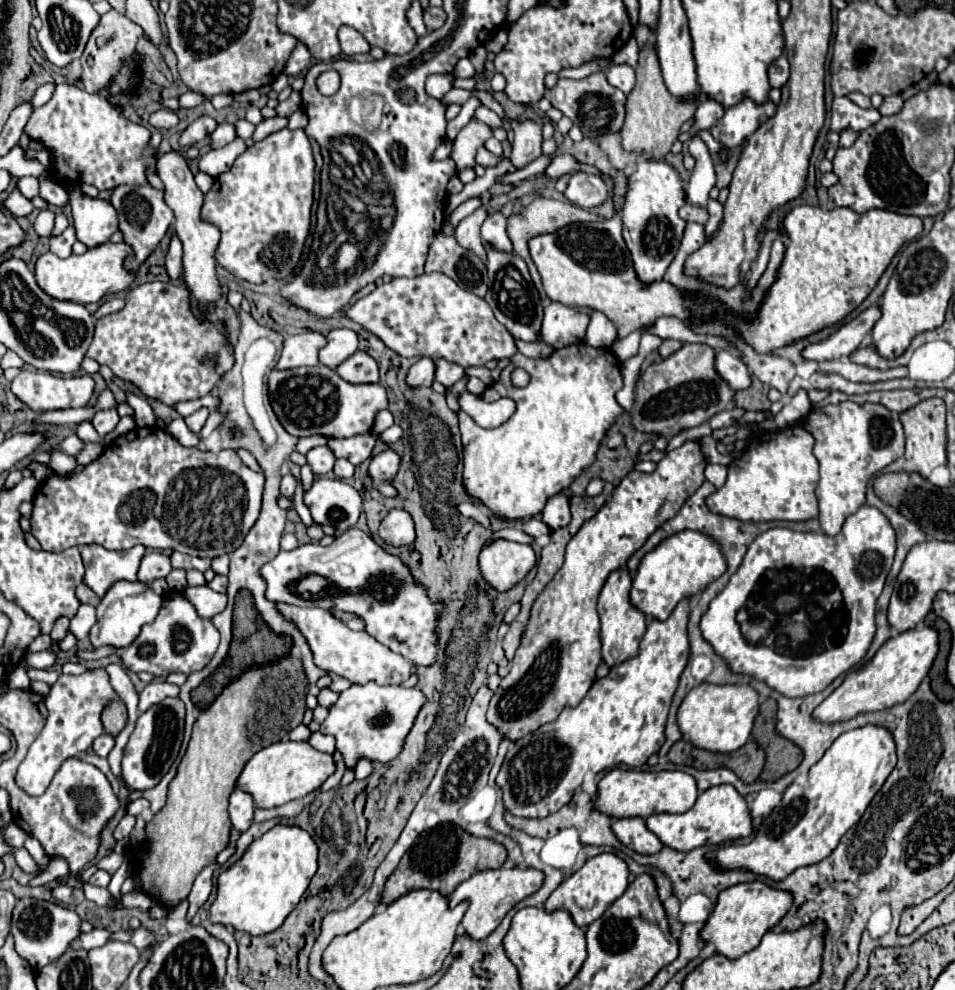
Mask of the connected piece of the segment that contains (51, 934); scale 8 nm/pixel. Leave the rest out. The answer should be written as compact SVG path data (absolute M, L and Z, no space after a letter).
M21 898L15 904L13 924L11 924L11 934L15 938L17 954L29 960L29 964L33 964L35 970L39 970L49 962L57 960L69 948L69 944L79 936L79 924L81 924L81 918L77 916L75 910L69 910L45 900Z

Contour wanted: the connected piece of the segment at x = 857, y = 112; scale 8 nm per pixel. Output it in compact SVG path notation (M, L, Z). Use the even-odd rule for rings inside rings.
M845 96L835 98L831 106L831 130L833 132L843 132L845 128L853 132L863 132L865 128L873 126L879 118L881 118L879 110L859 108Z

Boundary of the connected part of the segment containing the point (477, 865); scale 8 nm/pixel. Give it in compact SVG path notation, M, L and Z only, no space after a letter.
M443 824L439 828L423 832L417 838L417 842L413 844L413 848L409 848L409 852L405 852L399 866L395 868L395 872L389 876L389 880L385 884L381 902L391 904L397 898L401 898L403 894L407 894L411 890L421 890L421 888L437 890L443 896L449 896L461 882L465 882L475 872L501 868L505 860L507 860L507 850L503 846L495 844L493 840L475 838L475 836L463 832L455 824Z

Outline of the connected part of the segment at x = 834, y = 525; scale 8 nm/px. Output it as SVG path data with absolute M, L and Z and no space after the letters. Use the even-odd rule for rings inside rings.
M841 402L811 410L803 428L813 434L813 454L819 460L819 522L825 534L835 536L841 532L845 518L855 514L865 504L867 482L885 466L903 456L903 426L899 416L881 404Z

